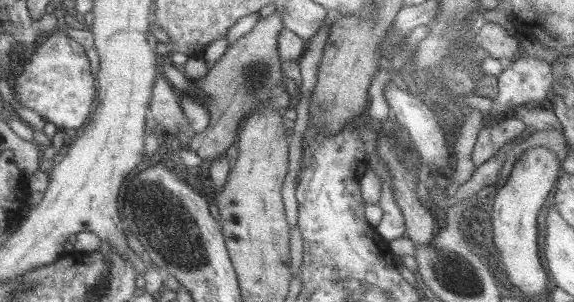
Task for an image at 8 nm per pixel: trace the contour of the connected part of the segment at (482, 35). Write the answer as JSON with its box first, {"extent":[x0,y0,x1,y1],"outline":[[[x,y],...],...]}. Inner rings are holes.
{"extent":[475,22,523,58],"outline":[[[486,22],[475,35],[475,42],[487,52],[491,58],[516,58],[523,53],[515,35],[509,35],[501,25]]]}

